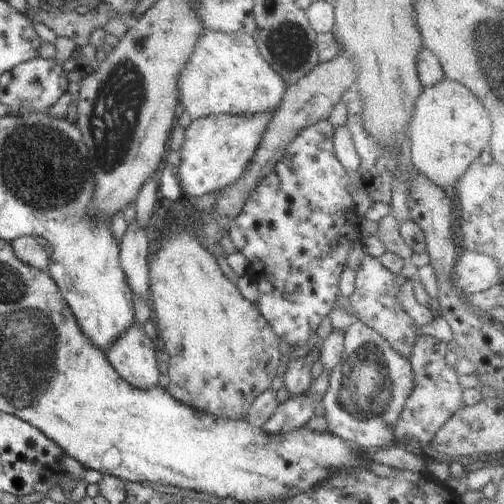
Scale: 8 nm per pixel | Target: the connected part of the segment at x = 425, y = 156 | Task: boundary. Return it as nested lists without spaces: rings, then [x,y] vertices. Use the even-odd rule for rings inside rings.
[[[445,78],[423,87],[413,110],[409,138],[412,164],[445,192],[478,160],[492,136],[491,118],[480,99],[463,84]]]

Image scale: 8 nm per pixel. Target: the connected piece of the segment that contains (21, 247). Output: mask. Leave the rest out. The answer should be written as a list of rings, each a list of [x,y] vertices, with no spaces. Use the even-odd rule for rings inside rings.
[[[30,235],[16,237],[11,245],[20,260],[49,274],[49,268],[54,264],[55,252],[53,246],[47,244],[42,247]]]

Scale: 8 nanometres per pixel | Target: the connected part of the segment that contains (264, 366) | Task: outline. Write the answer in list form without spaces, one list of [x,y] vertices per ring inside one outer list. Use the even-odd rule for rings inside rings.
[[[168,220],[165,235],[162,236],[166,240],[162,241],[161,248],[156,252],[157,254],[150,260],[149,264],[149,285],[152,290],[152,312],[154,313],[155,329],[153,335],[159,344],[159,349],[168,353],[169,360],[167,362],[168,385],[167,391],[181,403],[187,404],[195,408],[201,413],[208,413],[213,417],[224,417],[225,419],[244,419],[246,418],[250,407],[256,397],[264,392],[268,387],[272,386],[274,377],[276,376],[276,369],[279,366],[279,360],[282,354],[278,349],[278,343],[281,341],[279,336],[272,330],[268,321],[262,316],[256,304],[252,304],[240,294],[236,285],[222,273],[220,265],[216,262],[215,255],[206,250],[199,242],[198,237],[185,226],[180,226],[175,220]]]

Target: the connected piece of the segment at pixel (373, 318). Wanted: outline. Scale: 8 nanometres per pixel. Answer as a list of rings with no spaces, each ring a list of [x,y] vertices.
[[[366,254],[357,270],[355,290],[349,300],[355,310],[354,318],[373,328],[407,359],[420,334],[416,335],[417,324],[404,312],[397,299],[397,290],[405,280],[401,274],[391,273],[378,258]]]

